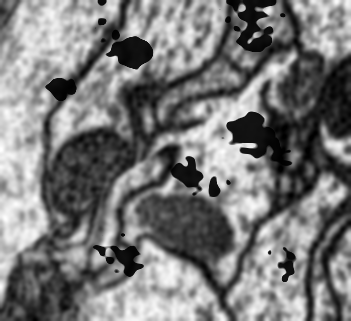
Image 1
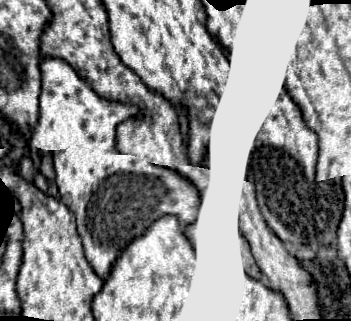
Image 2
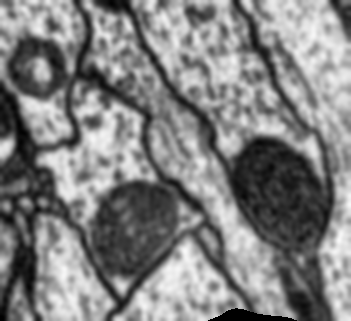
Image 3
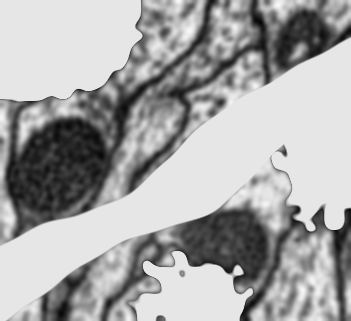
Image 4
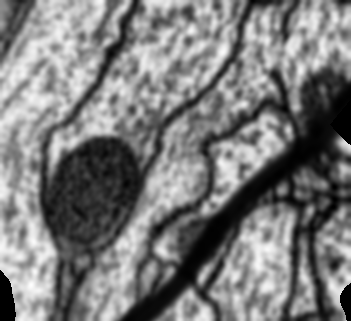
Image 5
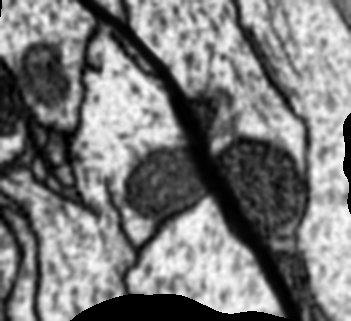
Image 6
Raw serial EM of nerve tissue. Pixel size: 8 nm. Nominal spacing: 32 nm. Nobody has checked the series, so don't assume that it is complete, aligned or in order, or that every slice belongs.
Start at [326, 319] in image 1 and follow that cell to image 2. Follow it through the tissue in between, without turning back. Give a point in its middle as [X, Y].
[2, 297]

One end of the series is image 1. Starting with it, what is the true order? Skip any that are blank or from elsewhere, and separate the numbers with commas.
1, 6, 2, 4, 5, 3

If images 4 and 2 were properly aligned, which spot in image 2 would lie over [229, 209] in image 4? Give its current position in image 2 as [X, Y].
[121, 168]

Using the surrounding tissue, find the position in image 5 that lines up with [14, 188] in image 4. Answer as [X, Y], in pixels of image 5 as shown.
[51, 214]

